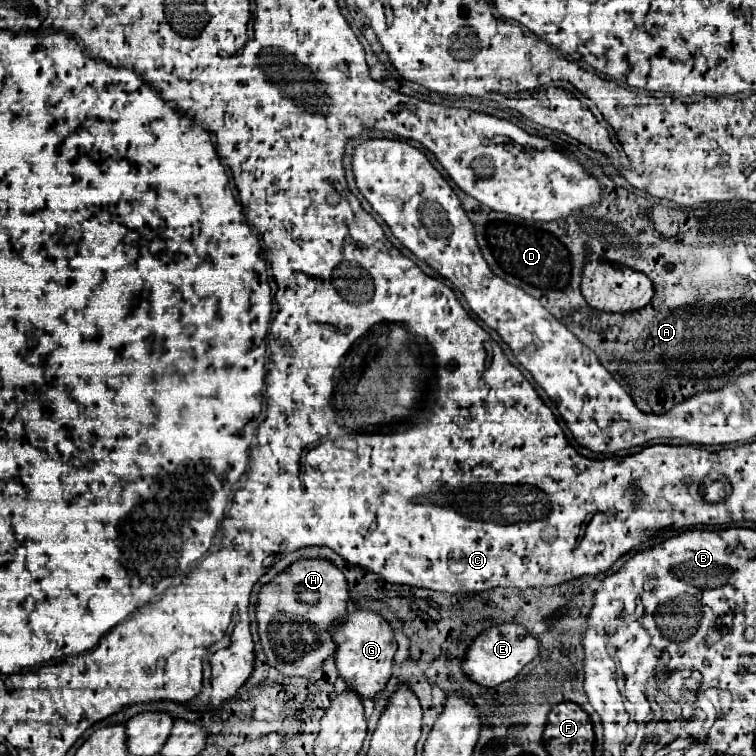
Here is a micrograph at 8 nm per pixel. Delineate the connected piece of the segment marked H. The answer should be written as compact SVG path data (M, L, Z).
M298 560L280 576L276 576L270 584L260 590L256 618L258 618L258 632L262 638L262 648L268 658L268 664L280 670L284 676L308 676L322 662L334 654L334 642L330 628L334 622L342 622L348 610L348 586L344 574L330 564L328 560Z

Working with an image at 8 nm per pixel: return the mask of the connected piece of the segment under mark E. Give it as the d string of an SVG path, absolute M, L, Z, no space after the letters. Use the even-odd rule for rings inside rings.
M498 624L480 632L462 658L462 672L484 688L494 688L512 680L538 654L538 640L518 624Z

